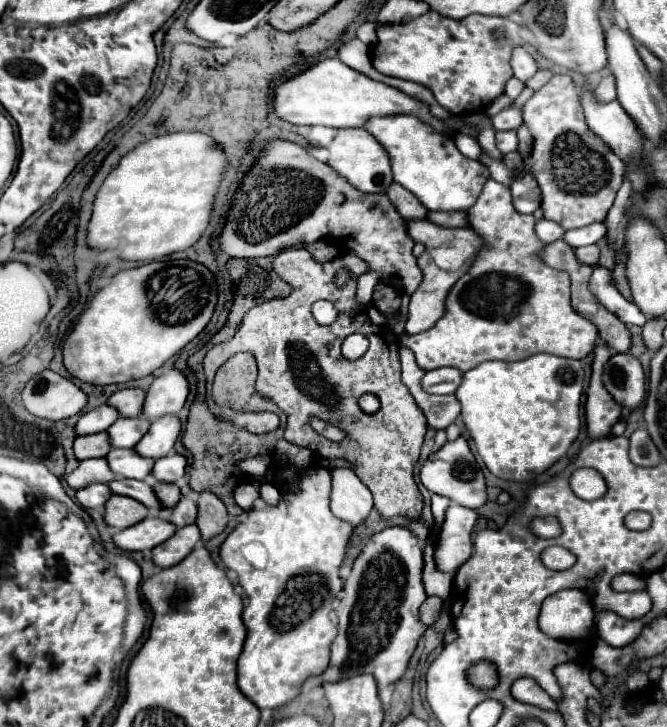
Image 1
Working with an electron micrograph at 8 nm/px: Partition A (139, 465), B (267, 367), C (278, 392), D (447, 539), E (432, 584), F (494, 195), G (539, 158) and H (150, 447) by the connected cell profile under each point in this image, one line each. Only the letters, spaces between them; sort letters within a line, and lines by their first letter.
A
B C
D
E
F
G
H

